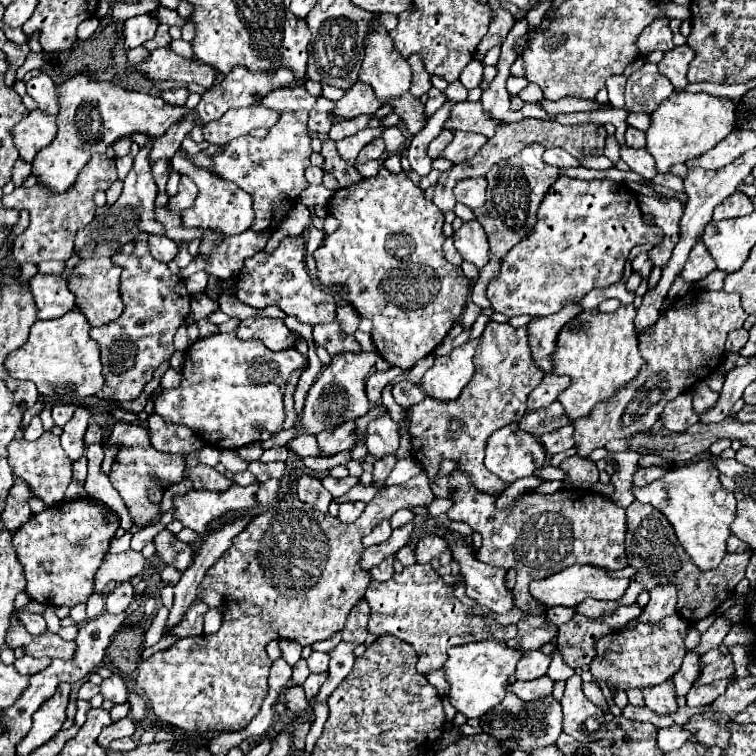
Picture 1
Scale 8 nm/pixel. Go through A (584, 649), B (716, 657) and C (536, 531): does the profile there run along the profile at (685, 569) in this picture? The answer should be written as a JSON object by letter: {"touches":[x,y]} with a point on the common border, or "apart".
{"A":{"touches":[605,614]},"B":"apart","C":{"touches":[625,538]}}

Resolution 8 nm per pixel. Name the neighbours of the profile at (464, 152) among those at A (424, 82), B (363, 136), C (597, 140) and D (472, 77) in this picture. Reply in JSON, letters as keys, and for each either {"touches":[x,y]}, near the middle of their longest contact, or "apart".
{"A":"apart","B":"apart","C":{"touches":[472,156]},"D":"apart"}

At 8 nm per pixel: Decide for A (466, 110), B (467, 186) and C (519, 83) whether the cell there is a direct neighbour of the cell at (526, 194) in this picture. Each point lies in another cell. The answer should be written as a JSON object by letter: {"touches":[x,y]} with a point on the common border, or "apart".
{"A":"apart","B":{"touches":[485,194]},"C":"apart"}

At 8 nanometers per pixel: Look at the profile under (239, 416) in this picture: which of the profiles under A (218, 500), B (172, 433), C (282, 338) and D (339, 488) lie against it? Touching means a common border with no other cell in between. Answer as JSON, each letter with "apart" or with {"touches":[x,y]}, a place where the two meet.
{"A":"apart","B":{"touches":[181,425]},"C":{"touches":[262,343]},"D":"apart"}

